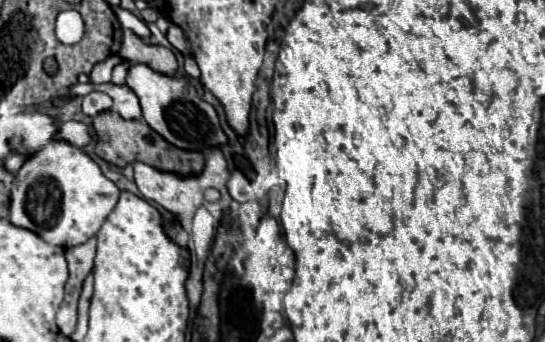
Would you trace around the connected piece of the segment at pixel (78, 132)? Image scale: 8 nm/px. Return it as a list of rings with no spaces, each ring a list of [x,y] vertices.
[[[62,122],[62,130],[58,132],[58,138],[66,138],[66,142],[82,148],[90,144],[90,128],[84,122]]]

